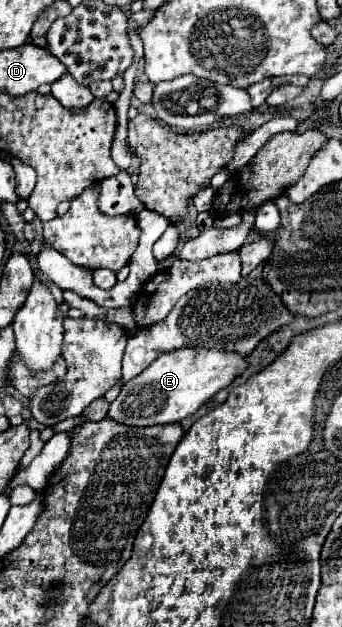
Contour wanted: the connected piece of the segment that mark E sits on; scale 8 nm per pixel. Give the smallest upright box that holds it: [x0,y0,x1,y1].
[106,348,246,426]

